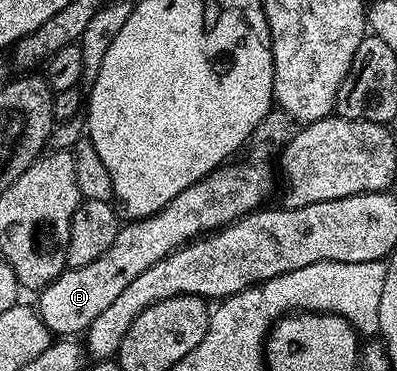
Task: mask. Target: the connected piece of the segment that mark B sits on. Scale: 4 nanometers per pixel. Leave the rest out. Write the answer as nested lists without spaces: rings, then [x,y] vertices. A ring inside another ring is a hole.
[[[246,162],[243,166],[223,164],[196,184],[184,188],[176,200],[164,204],[160,212],[147,218],[130,220],[119,229],[112,248],[104,256],[96,256],[92,264],[84,264],[63,270],[62,275],[42,287],[37,295],[36,309],[40,320],[54,336],[78,336],[105,312],[120,292],[140,276],[140,272],[152,268],[156,260],[164,260],[173,250],[229,226],[248,214],[254,213],[274,190],[274,178],[262,162]]]

